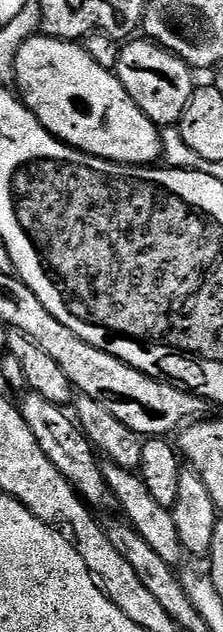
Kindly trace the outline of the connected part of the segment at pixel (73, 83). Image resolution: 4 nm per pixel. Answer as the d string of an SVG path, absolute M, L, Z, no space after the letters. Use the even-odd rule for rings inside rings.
M33 36L16 57L19 97L28 111L61 142L84 154L121 162L127 166L151 166L162 158L162 134L134 104L113 71L102 68L83 45L63 38Z

